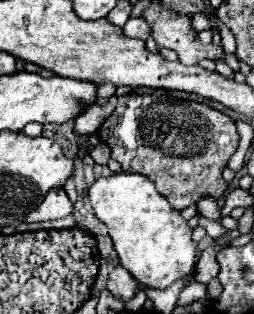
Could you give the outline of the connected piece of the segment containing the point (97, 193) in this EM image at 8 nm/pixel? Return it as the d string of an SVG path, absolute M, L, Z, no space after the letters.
M111 174L111 176L101 176L89 186L89 200L93 206L95 216L109 228L109 236L113 240L115 252L119 254L121 266L131 272L131 276L145 288L167 288L179 278L193 280L193 270L195 270L195 248L197 244L191 242L191 228L187 222L179 216L179 210L175 210L165 196L161 196L155 190L155 184L141 174Z

